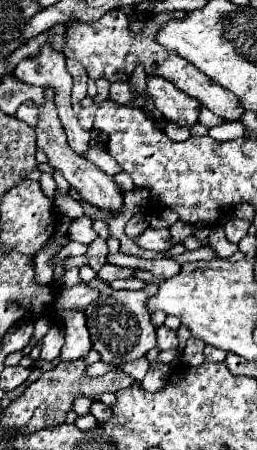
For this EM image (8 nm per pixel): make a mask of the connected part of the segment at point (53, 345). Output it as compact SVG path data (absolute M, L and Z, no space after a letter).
M51 324L49 332L47 332L45 338L43 338L41 354L39 354L39 358L33 362L31 370L33 370L33 368L39 368L41 362L51 362L51 360L55 360L55 358L59 356L59 352L61 352L61 346L63 346L63 328L61 328L59 324Z

